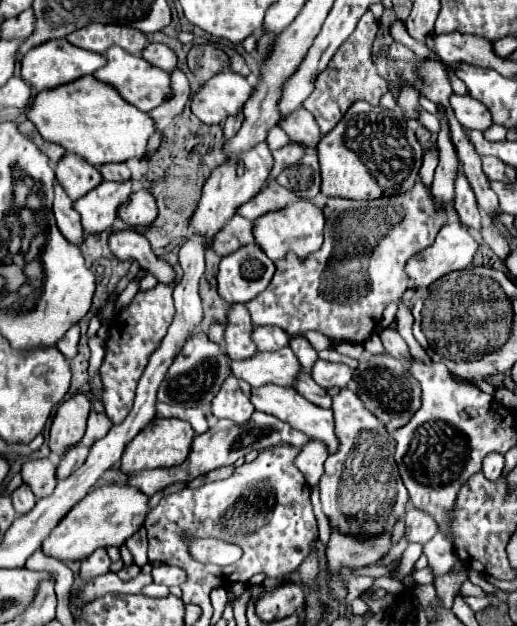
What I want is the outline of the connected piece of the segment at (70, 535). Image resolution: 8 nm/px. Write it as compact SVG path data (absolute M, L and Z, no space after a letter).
M127 484L97 486L91 490L91 494L79 500L55 526L55 530L43 542L43 552L59 560L83 560L97 548L121 546L143 526L149 510L149 496L143 494L139 488Z

